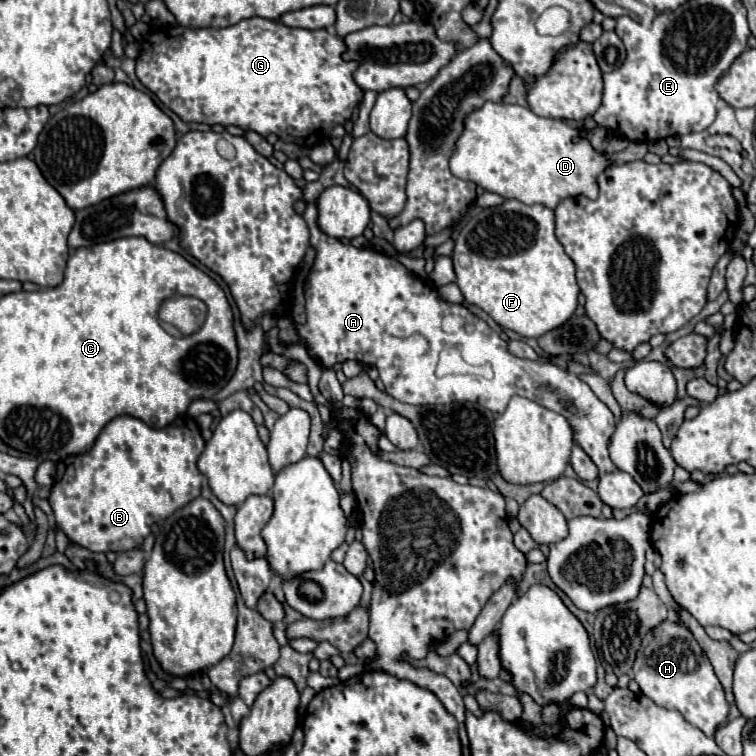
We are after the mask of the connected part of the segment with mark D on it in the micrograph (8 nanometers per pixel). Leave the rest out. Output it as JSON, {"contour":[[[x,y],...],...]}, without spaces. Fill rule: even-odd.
{"contour":[[[488,101],[470,113],[464,125],[466,129],[450,159],[450,171],[504,199],[518,199],[528,205],[540,203],[552,209],[568,197],[584,195],[596,199],[596,179],[612,165],[612,157],[596,151],[580,127],[572,127],[560,119],[540,117],[520,105]]]}

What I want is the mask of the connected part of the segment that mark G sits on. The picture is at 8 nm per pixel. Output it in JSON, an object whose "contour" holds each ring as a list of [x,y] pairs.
{"contour":[[[252,17],[226,29],[154,29],[142,43],[142,53],[136,59],[136,75],[184,121],[236,125],[244,131],[256,131],[262,137],[278,135],[284,143],[296,143],[308,149],[326,141],[332,127],[350,121],[354,109],[362,105],[364,91],[352,77],[360,63],[342,59],[344,53],[344,39],[326,29],[292,29],[270,19]]]}

